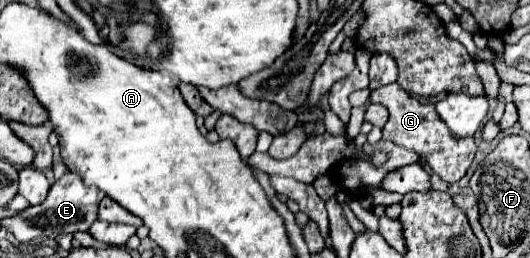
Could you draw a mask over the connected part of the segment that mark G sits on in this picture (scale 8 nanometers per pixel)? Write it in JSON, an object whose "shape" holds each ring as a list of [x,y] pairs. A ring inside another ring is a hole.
{"shape":[[[389,83],[389,85],[383,85],[375,91],[371,91],[369,101],[379,103],[379,105],[387,107],[387,111],[389,111],[389,121],[383,127],[385,141],[393,141],[405,149],[413,149],[415,153],[419,153],[423,163],[447,183],[455,183],[467,173],[467,169],[475,157],[477,145],[475,145],[473,137],[455,139],[449,133],[449,129],[445,129],[445,123],[439,121],[433,103],[423,103],[421,99],[405,93],[397,83]]]}

